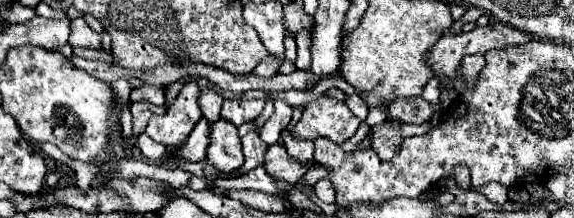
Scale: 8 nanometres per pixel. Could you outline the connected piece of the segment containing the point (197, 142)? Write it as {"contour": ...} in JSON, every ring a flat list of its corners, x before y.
{"contour":[[201,118,201,122,197,122,193,132,189,134,187,142,183,146,179,146,171,158,201,162,201,160,205,160,207,144,209,144,209,122,205,118]]}

